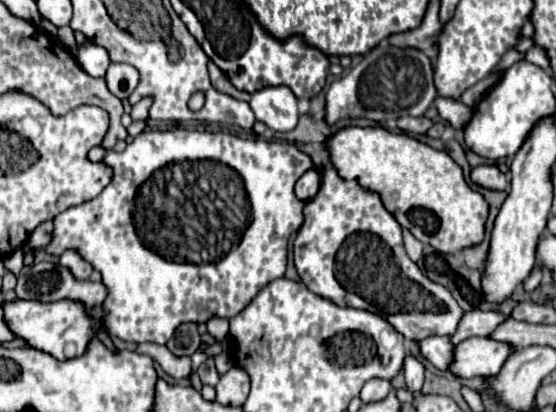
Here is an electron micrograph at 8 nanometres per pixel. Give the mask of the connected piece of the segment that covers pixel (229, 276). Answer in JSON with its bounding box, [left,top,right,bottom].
[45,129,313,343]

